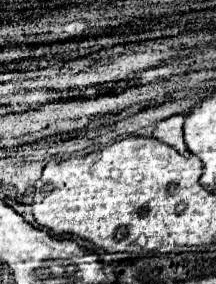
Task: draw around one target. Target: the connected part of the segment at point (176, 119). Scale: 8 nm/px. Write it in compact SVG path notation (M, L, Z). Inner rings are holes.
M172 116L168 120L162 120L156 124L154 132L152 132L152 138L162 142L162 144L168 144L172 148L176 148L182 156L190 156L188 148L186 148L186 142L182 138L182 124L184 124L184 116Z

